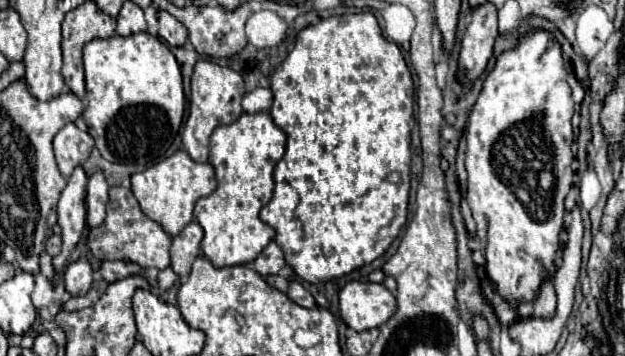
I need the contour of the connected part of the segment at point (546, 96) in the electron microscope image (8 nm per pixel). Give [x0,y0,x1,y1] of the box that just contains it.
[465,31,574,305]

